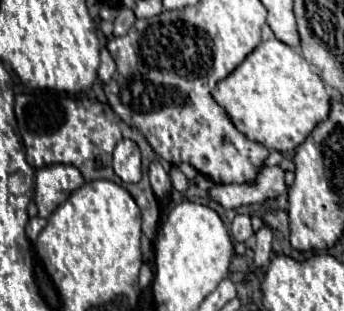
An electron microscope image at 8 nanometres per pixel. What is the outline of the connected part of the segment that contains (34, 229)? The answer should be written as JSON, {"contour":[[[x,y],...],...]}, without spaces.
{"contour":[[[33,217],[33,219],[29,219],[29,223],[27,223],[27,237],[31,239],[31,241],[35,241],[37,239],[37,235],[41,233],[41,229],[47,225],[47,221],[43,219],[43,217]]]}

